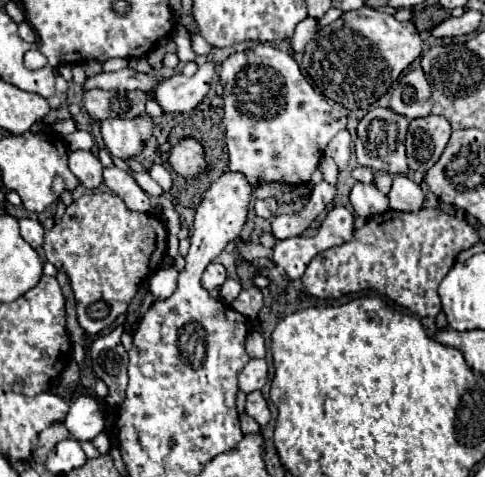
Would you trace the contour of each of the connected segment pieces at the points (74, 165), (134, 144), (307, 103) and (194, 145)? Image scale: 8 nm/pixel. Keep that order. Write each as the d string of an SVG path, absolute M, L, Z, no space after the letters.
M84 150L70 152L68 168L90 190L96 190L102 184L102 164L92 152L84 152Z
M138 116L132 120L108 118L100 124L102 140L106 142L110 154L124 160L136 156L142 150L146 138L152 136L152 128L154 126L148 116Z
M256 44L250 50L230 54L220 70L220 82L224 84L224 124L230 154L230 170L246 174L252 186L280 182L280 184L306 184L312 172L318 168L320 158L328 142L338 130L346 128L348 110L334 100L318 94L310 82L302 76L296 60L272 48L270 44Z
M184 136L178 140L176 146L172 146L168 162L172 170L182 178L196 178L202 172L210 170L202 144L192 136Z

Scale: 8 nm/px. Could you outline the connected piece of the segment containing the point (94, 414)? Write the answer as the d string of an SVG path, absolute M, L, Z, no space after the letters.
M80 396L70 404L70 412L64 420L70 434L80 440L94 440L106 426L102 406L94 396Z

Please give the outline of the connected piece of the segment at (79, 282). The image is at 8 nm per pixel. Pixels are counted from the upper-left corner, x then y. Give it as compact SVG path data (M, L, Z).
M112 192L84 194L66 208L64 216L46 232L44 254L70 278L78 322L86 334L96 336L126 312L138 284L166 258L166 238L168 232L160 218L128 210L124 200Z

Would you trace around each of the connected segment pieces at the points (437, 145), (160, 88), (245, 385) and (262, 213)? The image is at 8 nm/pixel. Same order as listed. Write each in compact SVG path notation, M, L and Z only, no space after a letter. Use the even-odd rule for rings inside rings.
M424 116L410 120L408 136L406 136L406 154L408 166L418 172L430 170L440 154L444 152L452 128L444 116Z
M206 62L192 78L186 78L184 74L164 78L150 90L150 96L164 112L192 112L208 94L212 78L214 62Z
M252 358L244 366L238 380L240 380L240 390L244 394L250 394L250 392L262 388L268 382L268 364L266 364L266 360L264 358Z
M276 198L256 200L256 202L254 202L254 210L256 210L256 214L258 214L260 218L270 218L270 216L276 214L276 210L278 210L278 202L276 202Z

